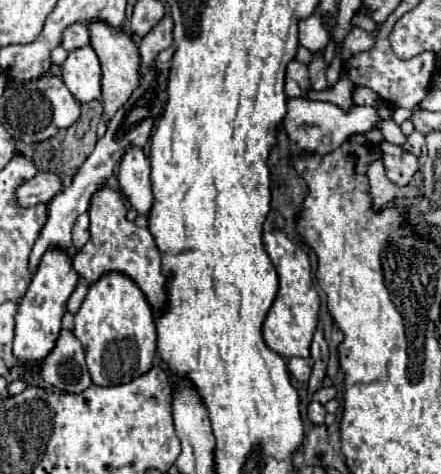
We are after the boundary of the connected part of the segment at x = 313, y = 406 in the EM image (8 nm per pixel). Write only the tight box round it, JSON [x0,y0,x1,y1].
[308,401,326,423]

